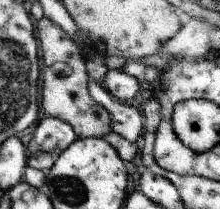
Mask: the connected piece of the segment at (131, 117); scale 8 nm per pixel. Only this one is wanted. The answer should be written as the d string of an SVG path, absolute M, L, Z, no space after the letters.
M88 81L87 89L90 97L108 111L112 132L117 133L120 137L124 137L132 143L138 141L138 137L145 129L142 115L138 112L138 109L127 105L125 102L120 103L118 99L108 93L108 90L103 85L98 85L94 81Z

